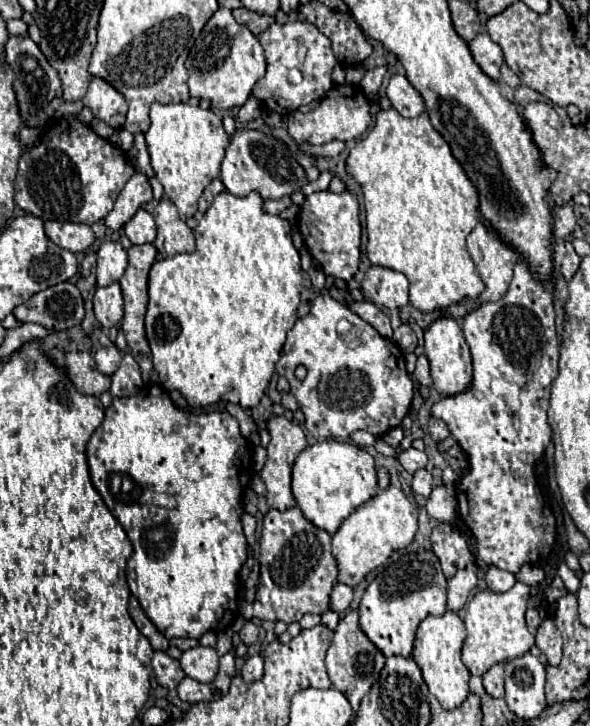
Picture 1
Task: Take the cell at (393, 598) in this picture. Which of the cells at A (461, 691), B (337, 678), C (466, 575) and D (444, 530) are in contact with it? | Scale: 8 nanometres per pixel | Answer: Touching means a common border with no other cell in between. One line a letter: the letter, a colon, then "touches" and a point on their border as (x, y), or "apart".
A: touches (420, 623)
B: touches (368, 635)
C: touches (446, 594)
D: touches (440, 564)

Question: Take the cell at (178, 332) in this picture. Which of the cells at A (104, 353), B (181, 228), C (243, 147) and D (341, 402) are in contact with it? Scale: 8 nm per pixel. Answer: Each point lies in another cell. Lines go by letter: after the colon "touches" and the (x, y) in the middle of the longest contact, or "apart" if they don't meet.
A: apart
B: touches (185, 252)
C: touches (246, 195)
D: touches (283, 344)

